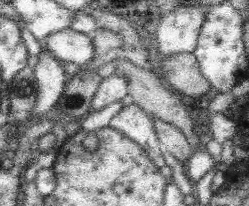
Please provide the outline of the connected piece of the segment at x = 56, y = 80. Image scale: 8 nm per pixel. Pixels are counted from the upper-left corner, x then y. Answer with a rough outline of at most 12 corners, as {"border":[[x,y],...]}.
{"border":[[42,42],[34,67],[32,117],[56,106],[69,81],[64,62]]}

